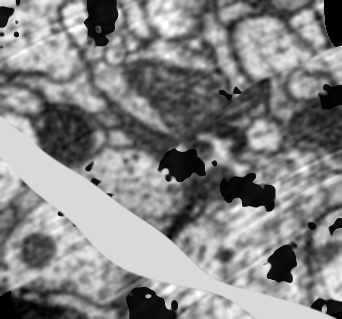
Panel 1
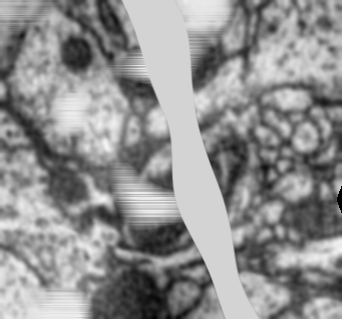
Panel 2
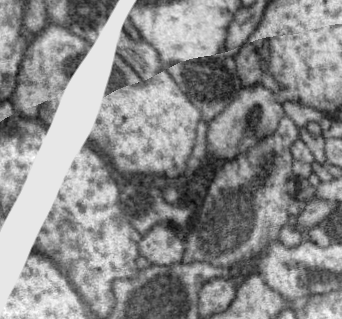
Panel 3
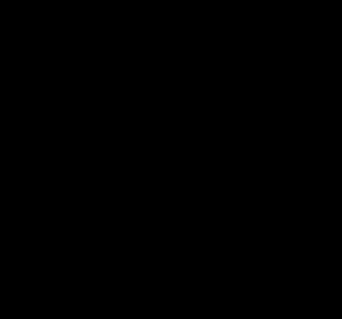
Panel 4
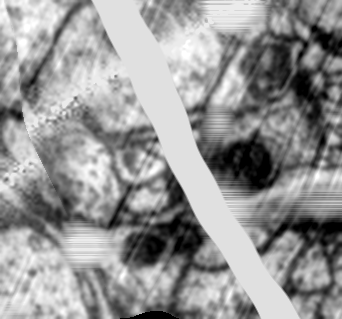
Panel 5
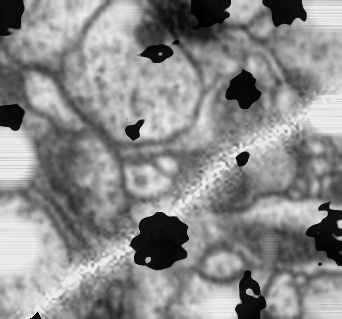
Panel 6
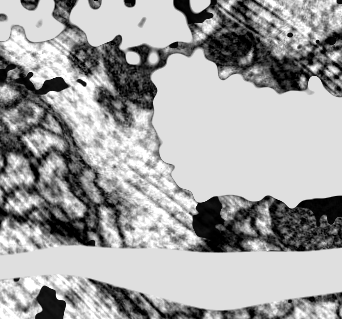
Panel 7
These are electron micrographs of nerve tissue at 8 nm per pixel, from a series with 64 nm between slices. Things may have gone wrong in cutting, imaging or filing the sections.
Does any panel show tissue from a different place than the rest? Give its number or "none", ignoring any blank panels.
7

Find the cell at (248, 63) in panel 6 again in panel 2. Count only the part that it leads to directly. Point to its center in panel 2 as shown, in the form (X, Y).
(233, 39)

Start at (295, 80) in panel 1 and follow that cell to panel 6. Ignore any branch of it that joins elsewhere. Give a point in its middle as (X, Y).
(225, 265)

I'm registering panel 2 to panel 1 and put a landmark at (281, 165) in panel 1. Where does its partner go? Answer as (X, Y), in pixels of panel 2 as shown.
(100, 250)

